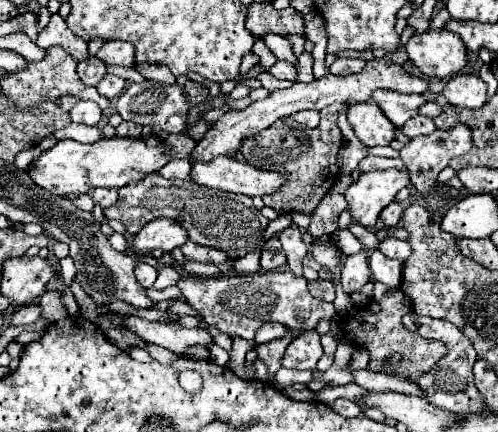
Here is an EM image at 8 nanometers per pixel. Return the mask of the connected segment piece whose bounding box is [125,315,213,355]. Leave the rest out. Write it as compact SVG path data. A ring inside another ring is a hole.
M125 315L125 317L127 317L125 325L131 331L135 331L141 339L161 345L161 347L165 347L173 353L179 353L179 355L185 353L193 345L201 345L201 347L209 349L209 345L213 343L213 337L201 327L182 328L160 321L145 321L135 315Z

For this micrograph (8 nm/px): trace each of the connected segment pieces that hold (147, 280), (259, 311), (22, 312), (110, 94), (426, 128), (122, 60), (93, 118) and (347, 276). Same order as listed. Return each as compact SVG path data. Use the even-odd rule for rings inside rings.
M137 263L137 267L135 267L135 277L137 277L137 283L139 283L141 287L149 289L149 287L155 283L155 279L157 279L157 269L151 267L151 265L147 265L147 263Z
M257 271L251 275L231 275L231 277L183 277L177 287L187 303L201 313L201 317L219 327L227 335L237 335L243 339L253 339L255 331L267 323L277 321L291 331L313 331L321 319L331 319L335 315L333 303L325 303L307 291L307 279L297 277L291 271Z
M39 303L25 305L17 310L11 318L11 326L23 326L36 322L41 316L41 306Z
M105 75L105 79L97 85L97 91L107 99L119 97L119 93L123 89L125 89L125 81L121 77L115 77L115 75Z
M415 115L413 119L409 119L409 123L403 125L403 133L407 137L419 137L419 135L429 135L435 131L435 123L433 119L429 117L423 117L423 115Z
M109 41L105 43L97 55L99 61L103 61L105 65L133 65L133 45L125 43L125 41Z
M77 101L77 105L71 109L73 123L85 123L85 125L97 125L101 121L101 109L93 101Z
M361 249L357 255L351 255L345 259L341 269L341 287L347 295L361 291L361 287L371 279L371 269L367 263L369 253Z

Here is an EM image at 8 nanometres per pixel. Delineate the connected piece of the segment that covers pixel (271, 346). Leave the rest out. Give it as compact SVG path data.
M287 335L283 339L275 339L275 341L269 341L269 343L263 343L263 345L257 345L257 355L259 359L267 365L267 371L269 371L269 377L275 375L275 371L281 367L281 359L283 359L283 351L285 347L289 345L293 337Z

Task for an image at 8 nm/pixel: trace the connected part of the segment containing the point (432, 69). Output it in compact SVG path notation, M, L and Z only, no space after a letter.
M445 29L413 35L405 49L409 61L427 77L449 77L467 65L467 49L461 37Z

